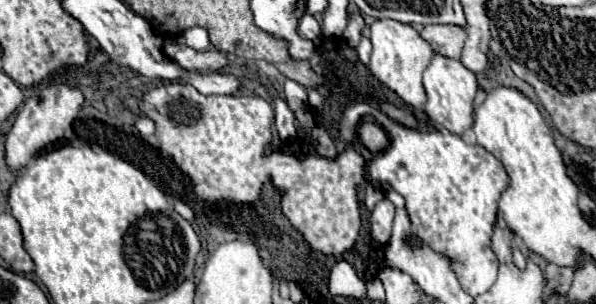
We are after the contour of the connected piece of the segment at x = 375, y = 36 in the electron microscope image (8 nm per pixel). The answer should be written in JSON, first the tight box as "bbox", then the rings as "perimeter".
{"bbox":[369,19,433,107],"perimeter":[[[393,19],[373,21],[371,43],[373,43],[373,53],[371,53],[371,63],[369,63],[371,73],[389,89],[393,89],[407,105],[411,107],[425,105],[427,95],[425,95],[421,77],[433,59],[431,45],[411,25],[405,25]]]}

